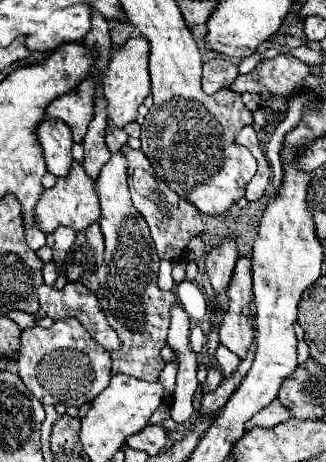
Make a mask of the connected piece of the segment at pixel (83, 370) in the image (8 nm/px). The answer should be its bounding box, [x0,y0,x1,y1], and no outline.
[18,318,110,408]

